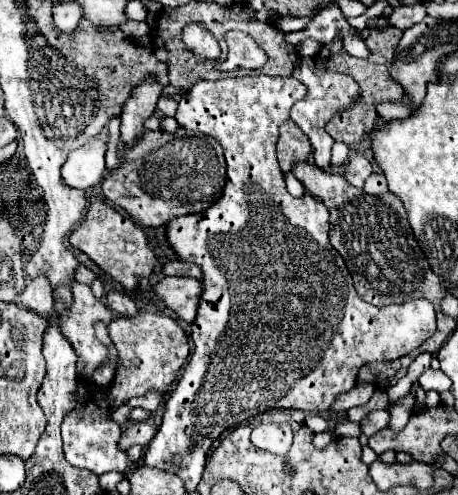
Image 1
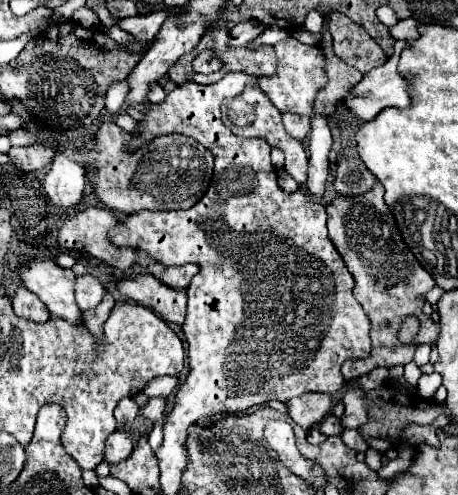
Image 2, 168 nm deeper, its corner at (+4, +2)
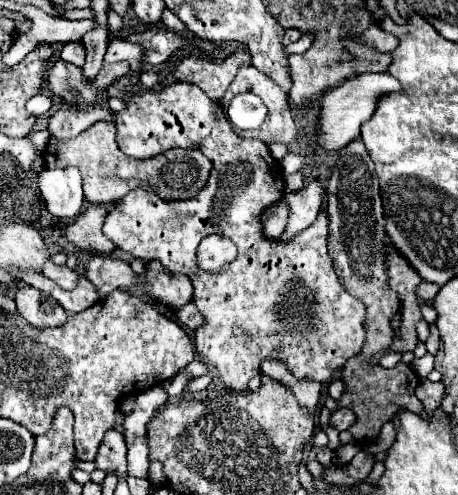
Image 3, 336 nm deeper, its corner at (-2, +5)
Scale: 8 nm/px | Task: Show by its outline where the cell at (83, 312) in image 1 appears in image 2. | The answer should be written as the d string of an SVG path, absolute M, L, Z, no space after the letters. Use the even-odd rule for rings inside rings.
M35 259L21 273L25 287L43 299L53 317L81 325L83 317L75 301L75 273L71 269L63 269L49 259Z

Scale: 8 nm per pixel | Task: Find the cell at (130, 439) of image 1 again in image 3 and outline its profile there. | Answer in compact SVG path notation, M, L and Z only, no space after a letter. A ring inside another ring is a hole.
M109 430L99 446L95 466L99 470L117 470L119 474L127 476L127 460L125 460L125 444L123 444L123 434L117 430Z

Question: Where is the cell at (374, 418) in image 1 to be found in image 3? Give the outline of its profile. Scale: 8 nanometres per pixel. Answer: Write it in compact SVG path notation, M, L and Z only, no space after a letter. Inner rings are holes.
M345 408L331 412L331 418L329 418L329 424L339 432L347 430L353 422L355 422L355 414L351 410L345 410Z

